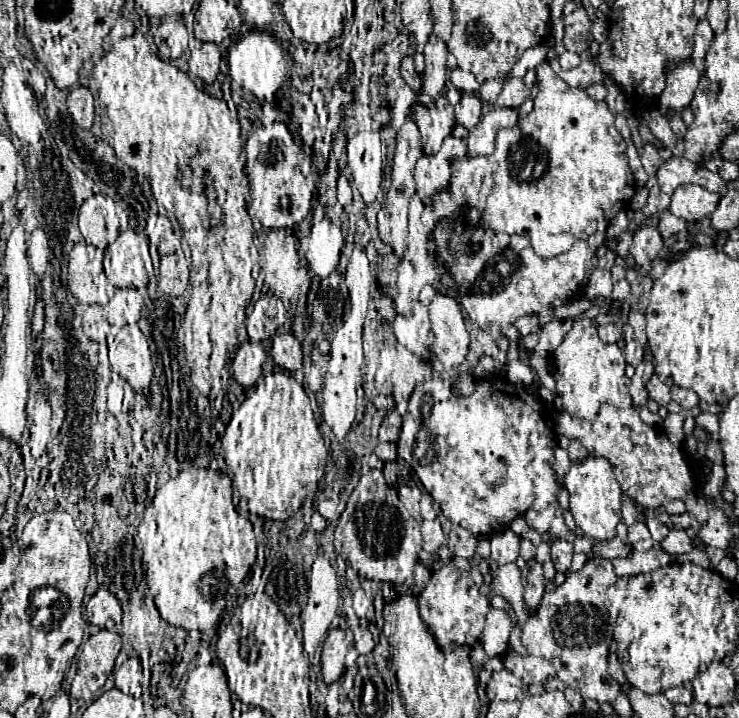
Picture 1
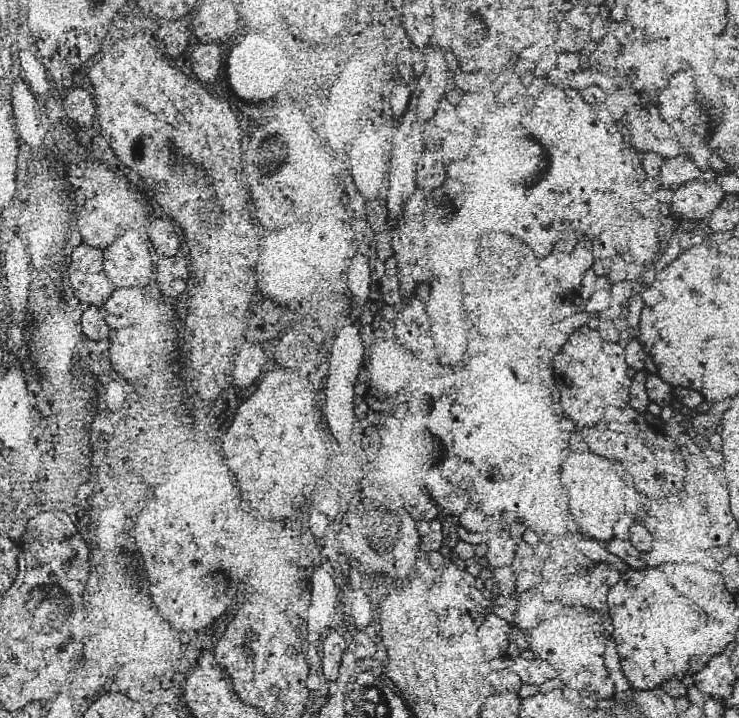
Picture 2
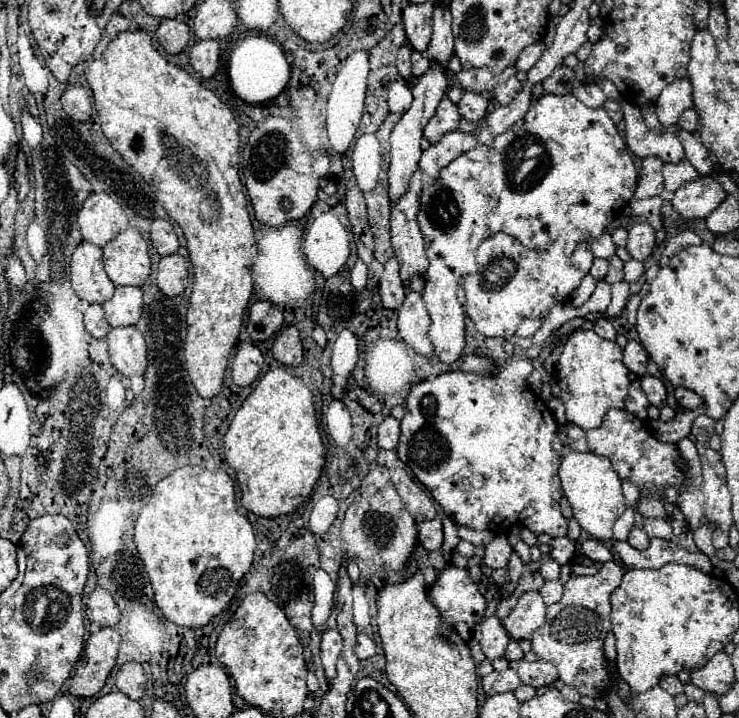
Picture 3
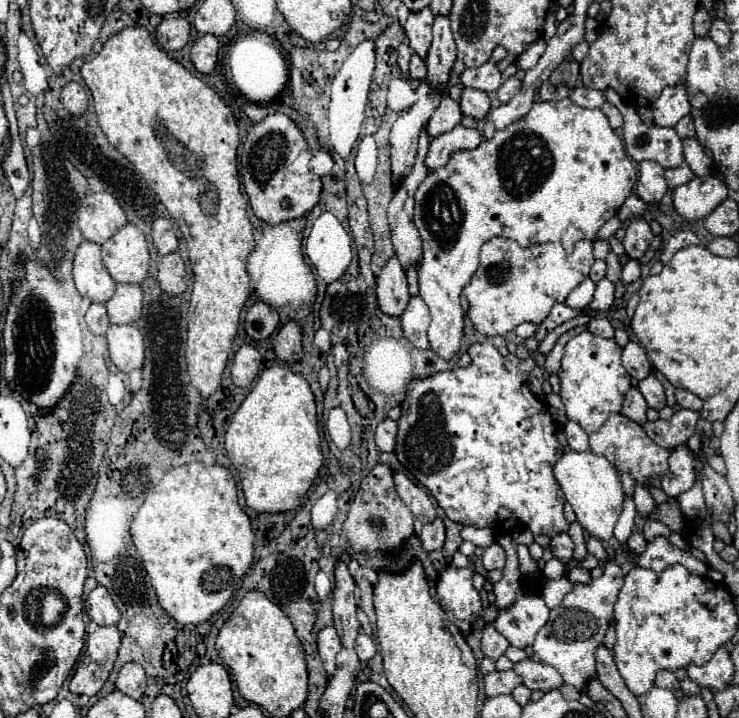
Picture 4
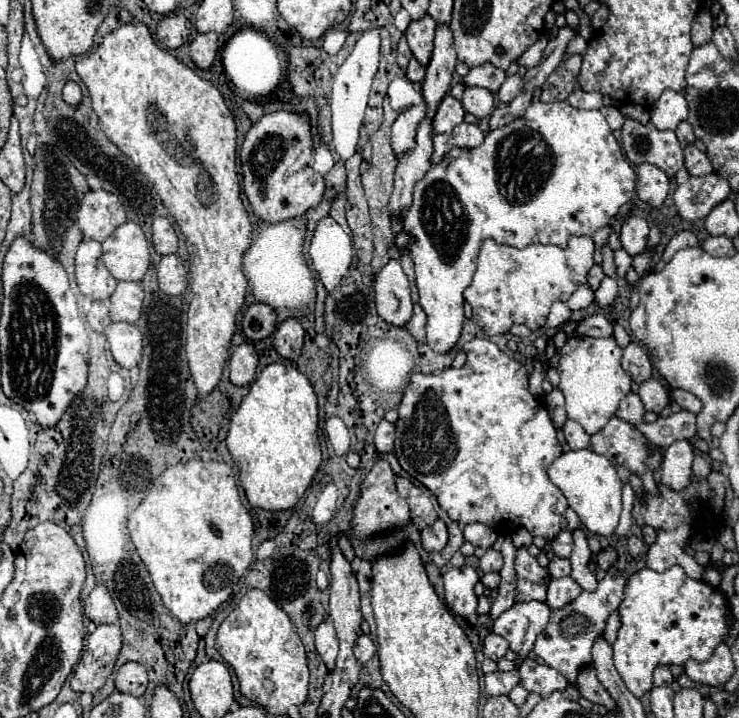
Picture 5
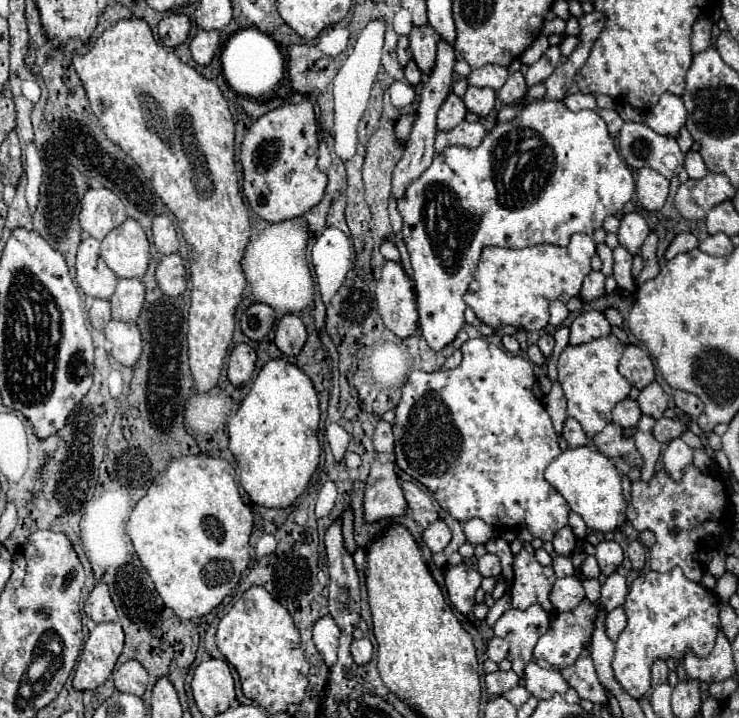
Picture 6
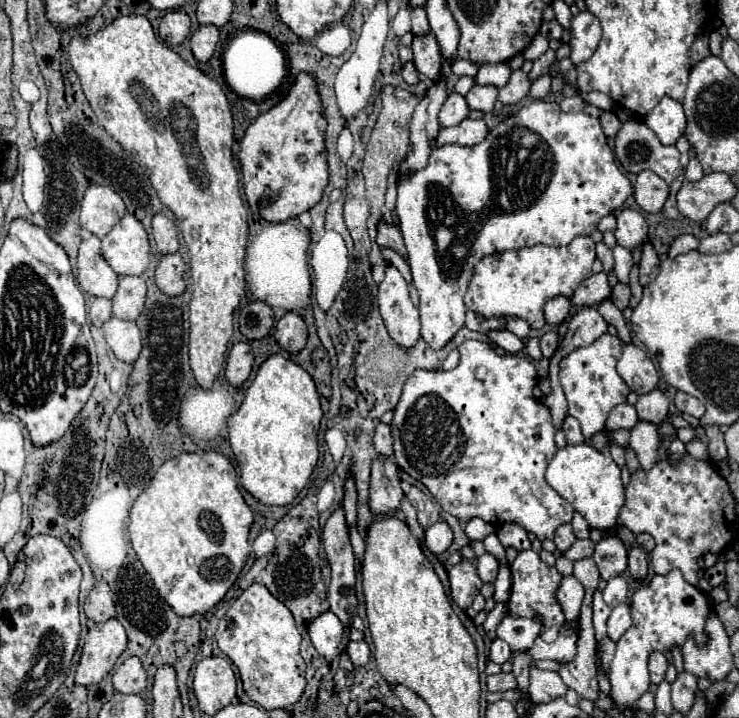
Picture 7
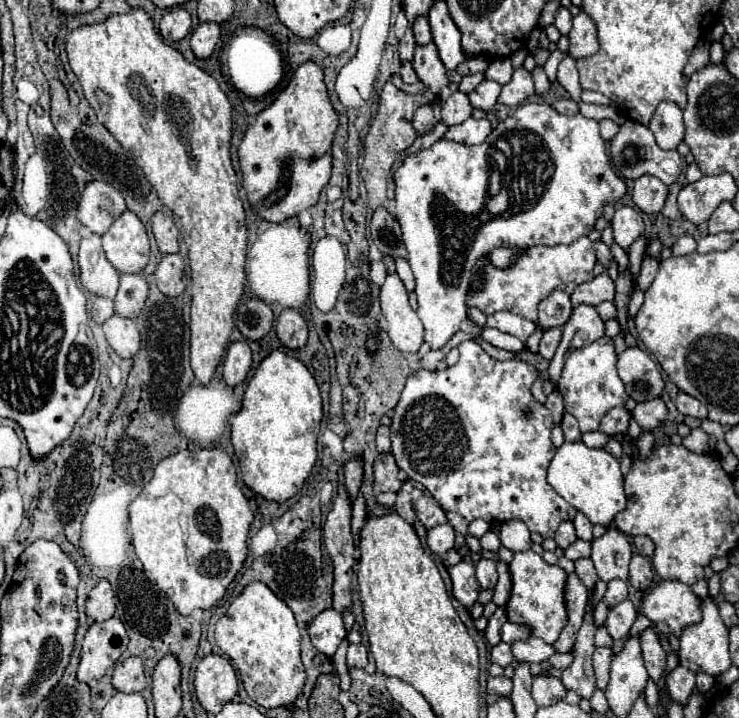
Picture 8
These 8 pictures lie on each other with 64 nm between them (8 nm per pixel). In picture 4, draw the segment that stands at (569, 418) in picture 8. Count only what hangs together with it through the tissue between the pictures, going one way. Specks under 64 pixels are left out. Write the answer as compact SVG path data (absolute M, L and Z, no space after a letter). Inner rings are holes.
M568 422L564 426L564 434L568 440L568 446L576 452L586 452L588 450L588 434L576 424L576 422Z

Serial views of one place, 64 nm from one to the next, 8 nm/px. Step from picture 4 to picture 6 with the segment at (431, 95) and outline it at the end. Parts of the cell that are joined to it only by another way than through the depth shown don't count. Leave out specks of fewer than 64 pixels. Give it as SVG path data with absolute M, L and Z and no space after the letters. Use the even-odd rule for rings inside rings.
M404 114L402 118L398 118L398 122L394 126L394 134L398 138L398 146L406 144L406 138L410 136L410 126L414 124L414 118L416 118L416 114Z

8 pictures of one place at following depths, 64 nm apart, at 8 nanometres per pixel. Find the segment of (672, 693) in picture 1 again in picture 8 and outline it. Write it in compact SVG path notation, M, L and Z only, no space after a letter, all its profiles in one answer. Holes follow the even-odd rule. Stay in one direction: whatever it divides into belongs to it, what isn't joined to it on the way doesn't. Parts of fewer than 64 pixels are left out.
M644 630L642 632L642 652L644 652L644 664L654 682L660 682L664 678L666 670L666 652L660 646L654 632Z

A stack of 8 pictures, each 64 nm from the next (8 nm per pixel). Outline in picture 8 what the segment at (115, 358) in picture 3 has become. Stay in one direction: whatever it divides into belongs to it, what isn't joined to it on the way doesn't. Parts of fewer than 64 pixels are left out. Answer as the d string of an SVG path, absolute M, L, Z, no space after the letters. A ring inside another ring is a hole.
M114 314L104 322L104 334L120 358L134 358L140 350L140 332L134 320Z

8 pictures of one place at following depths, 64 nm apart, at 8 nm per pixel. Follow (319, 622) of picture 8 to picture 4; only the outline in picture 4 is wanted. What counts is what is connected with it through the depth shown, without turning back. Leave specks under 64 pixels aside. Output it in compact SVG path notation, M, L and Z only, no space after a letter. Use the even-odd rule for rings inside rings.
M326 626L318 632L318 652L320 652L320 658L324 662L328 676L334 674L334 658L340 652L340 648L342 648L342 644L340 644L340 638L338 638L334 626Z

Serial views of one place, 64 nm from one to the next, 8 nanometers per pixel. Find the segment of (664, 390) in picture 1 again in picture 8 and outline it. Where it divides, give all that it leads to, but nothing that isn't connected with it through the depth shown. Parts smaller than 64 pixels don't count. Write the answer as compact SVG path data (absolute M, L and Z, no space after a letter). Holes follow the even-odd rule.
M654 398L650 402L638 402L634 408L634 420L640 424L644 430L654 430L660 426L668 414L668 408L662 398Z

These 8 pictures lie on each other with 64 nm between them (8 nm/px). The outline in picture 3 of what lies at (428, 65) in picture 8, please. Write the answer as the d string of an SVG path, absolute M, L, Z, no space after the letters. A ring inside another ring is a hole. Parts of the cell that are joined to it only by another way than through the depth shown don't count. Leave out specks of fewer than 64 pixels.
M422 2L422 4L408 4L402 12L402 24L406 30L406 36L418 52L424 52L428 42L430 42L430 26L432 26L432 2Z

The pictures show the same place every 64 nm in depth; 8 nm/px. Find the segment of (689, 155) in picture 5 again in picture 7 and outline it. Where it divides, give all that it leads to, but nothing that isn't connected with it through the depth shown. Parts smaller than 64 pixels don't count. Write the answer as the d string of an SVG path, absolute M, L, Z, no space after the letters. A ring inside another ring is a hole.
M690 158L688 166L686 166L686 178L688 178L690 182L696 182L696 180L700 180L702 176L704 176L704 172L702 172L702 164L698 162L698 158Z

